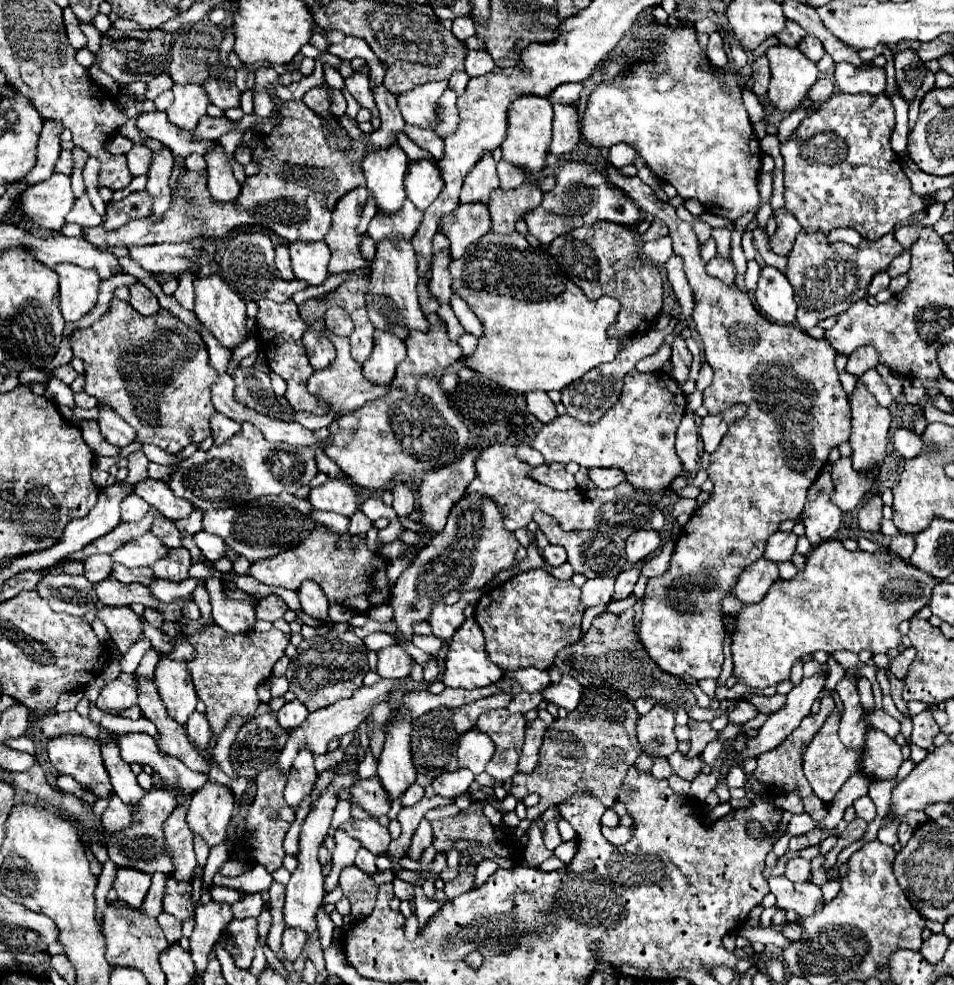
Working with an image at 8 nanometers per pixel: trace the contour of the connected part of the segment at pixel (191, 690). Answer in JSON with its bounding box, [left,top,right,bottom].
[155,659,197,725]

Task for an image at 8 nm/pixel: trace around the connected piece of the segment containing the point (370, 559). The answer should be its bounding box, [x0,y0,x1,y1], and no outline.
[247,525,391,613]

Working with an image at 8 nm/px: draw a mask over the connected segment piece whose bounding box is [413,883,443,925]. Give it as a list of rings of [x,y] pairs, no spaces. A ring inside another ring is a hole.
[[[413,883],[413,893],[415,893],[415,907],[417,907],[415,915],[419,919],[419,925],[425,925],[443,903],[439,903],[435,897],[427,897],[421,889],[421,883]]]

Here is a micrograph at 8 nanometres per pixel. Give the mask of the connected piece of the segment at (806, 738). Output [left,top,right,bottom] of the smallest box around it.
[755,715,829,823]

